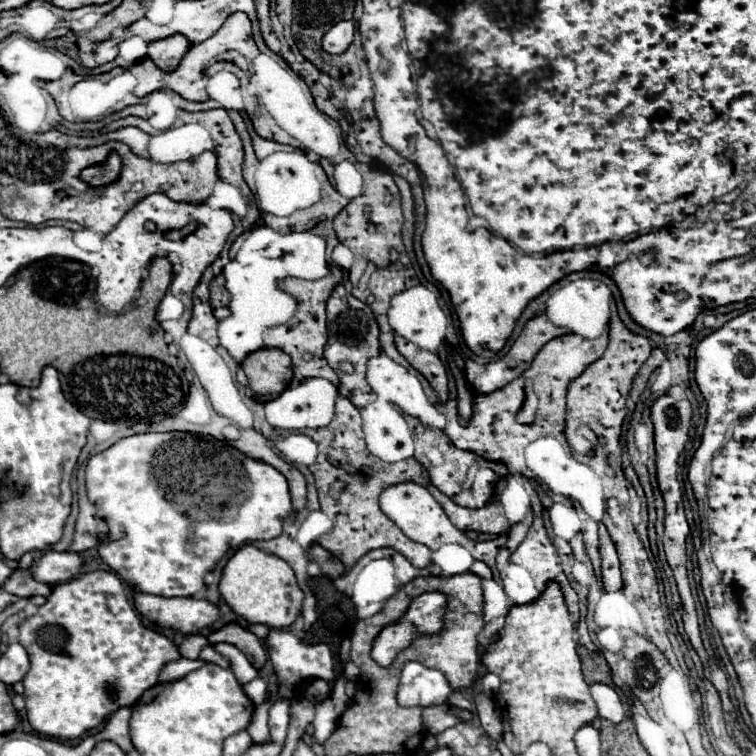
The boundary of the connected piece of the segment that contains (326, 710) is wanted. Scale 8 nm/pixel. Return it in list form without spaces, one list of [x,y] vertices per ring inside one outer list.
[[[330,699],[316,705],[316,719],[314,719],[312,725],[314,725],[314,735],[312,737],[320,743],[324,743],[334,733],[336,725],[338,725],[338,717],[334,713],[334,705],[332,705]]]

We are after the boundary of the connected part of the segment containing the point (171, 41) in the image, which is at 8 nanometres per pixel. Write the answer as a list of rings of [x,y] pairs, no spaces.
[[[172,35],[168,39],[152,41],[148,45],[148,59],[152,59],[154,65],[162,71],[174,71],[180,65],[188,47],[190,43],[184,35]]]

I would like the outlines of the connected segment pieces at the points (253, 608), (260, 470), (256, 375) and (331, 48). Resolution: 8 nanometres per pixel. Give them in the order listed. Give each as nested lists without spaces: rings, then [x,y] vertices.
[[[252,545],[240,547],[228,559],[218,583],[218,591],[228,607],[248,623],[262,623],[276,629],[294,623],[304,599],[304,593],[300,591],[290,565],[280,557],[264,553]]]
[[[176,431],[176,433],[140,433],[140,435],[120,439],[110,449],[90,457],[88,463],[86,463],[86,473],[84,475],[86,475],[88,499],[98,509],[106,509],[106,515],[112,515],[114,523],[118,523],[124,531],[124,535],[120,539],[114,539],[114,535],[110,535],[98,547],[98,553],[102,557],[102,561],[106,565],[110,565],[110,569],[114,569],[128,583],[128,587],[132,591],[152,593],[152,595],[160,595],[160,597],[194,597],[198,591],[204,589],[204,575],[222,559],[230,547],[238,547],[246,541],[264,541],[264,539],[278,537],[282,533],[282,521],[292,511],[288,481],[280,471],[276,471],[274,467],[270,467],[262,461],[256,461],[256,459],[250,459],[250,457],[242,455],[238,449],[234,449],[226,441],[214,441],[212,437],[200,437],[200,435],[194,435],[194,433],[180,433],[180,431]]]
[[[258,349],[250,353],[242,369],[248,377],[248,385],[258,395],[280,395],[292,381],[290,357],[280,349]]]
[[[340,21],[336,23],[322,39],[322,49],[332,55],[340,55],[348,49],[348,45],[354,39],[354,23],[352,21]]]

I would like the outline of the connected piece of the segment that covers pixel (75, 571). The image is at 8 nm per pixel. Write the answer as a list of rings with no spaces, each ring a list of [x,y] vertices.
[[[46,551],[40,557],[40,561],[30,567],[30,575],[40,583],[56,585],[56,583],[72,581],[74,577],[78,577],[80,567],[82,567],[82,559],[78,553]]]

